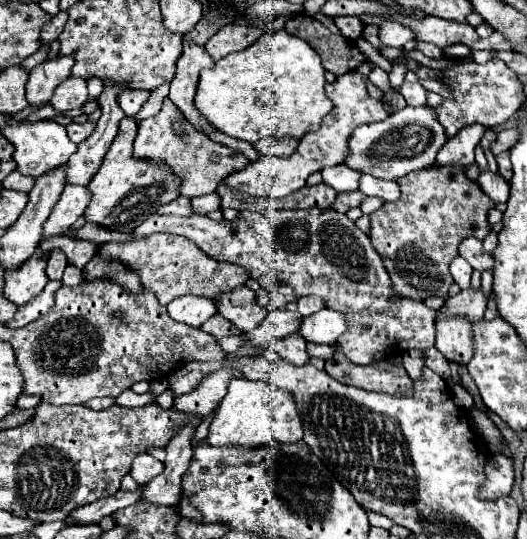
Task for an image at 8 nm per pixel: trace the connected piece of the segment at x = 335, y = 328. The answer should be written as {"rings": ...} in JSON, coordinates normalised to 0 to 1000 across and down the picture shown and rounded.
{"rings":[[[609,573],[586,588],[571,592],[571,603],[564,618],[583,636],[617,636],[632,640],[643,622],[651,622],[658,610],[655,588],[643,577],[632,573]]]}

